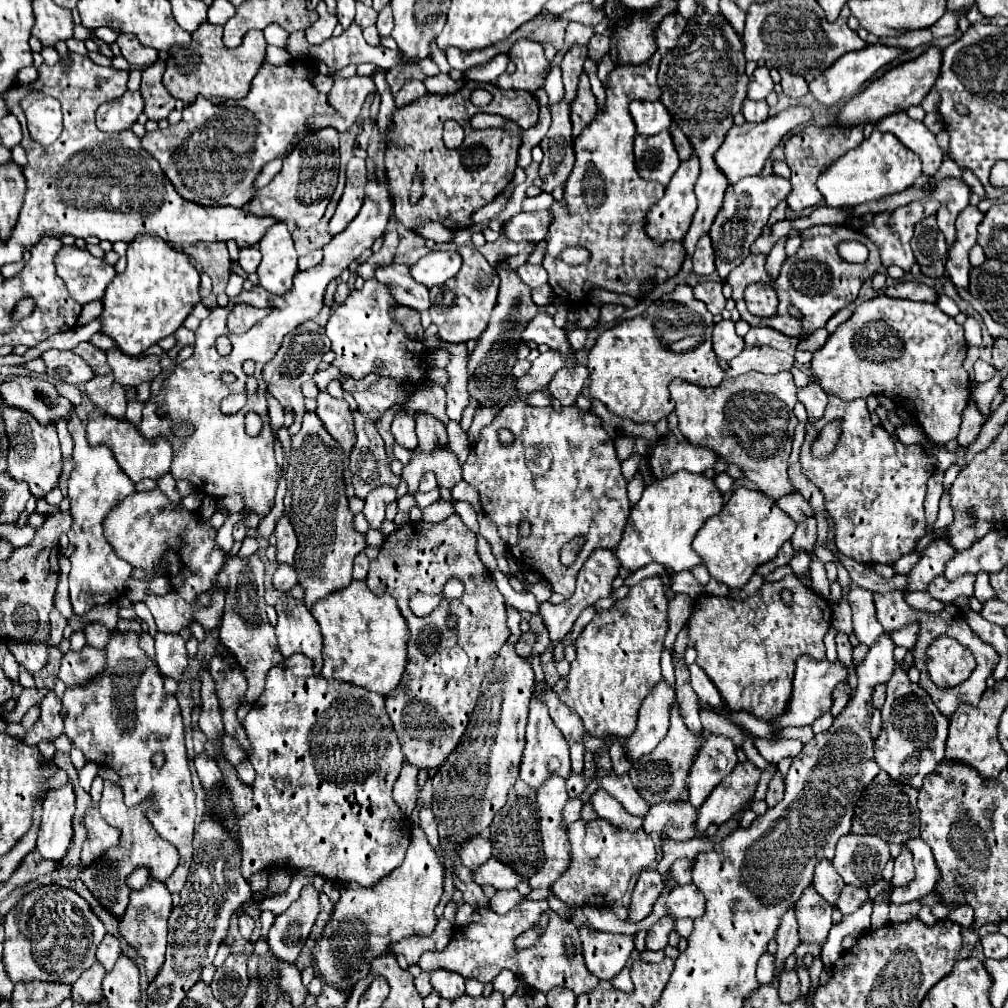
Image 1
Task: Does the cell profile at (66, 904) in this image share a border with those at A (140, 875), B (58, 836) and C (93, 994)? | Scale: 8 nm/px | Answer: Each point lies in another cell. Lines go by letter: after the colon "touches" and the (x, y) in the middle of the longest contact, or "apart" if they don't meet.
A: apart
B: apart
C: touches (82, 972)

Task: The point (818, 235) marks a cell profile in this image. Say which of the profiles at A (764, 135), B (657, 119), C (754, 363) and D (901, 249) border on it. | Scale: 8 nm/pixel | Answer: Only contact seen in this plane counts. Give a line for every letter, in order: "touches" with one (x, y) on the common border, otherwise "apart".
A: apart
B: apart
C: touches (776, 329)
D: touches (873, 244)

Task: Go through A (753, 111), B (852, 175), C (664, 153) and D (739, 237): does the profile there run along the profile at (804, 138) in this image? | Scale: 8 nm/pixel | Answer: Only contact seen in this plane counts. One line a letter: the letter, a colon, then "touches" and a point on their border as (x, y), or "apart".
A: apart
B: touches (819, 175)
C: apart
D: touches (791, 189)

